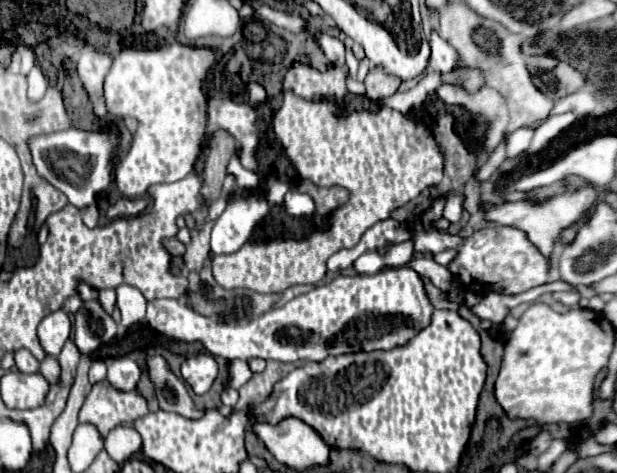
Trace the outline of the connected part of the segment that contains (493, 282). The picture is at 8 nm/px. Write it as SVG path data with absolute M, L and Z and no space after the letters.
M496 226L476 230L464 240L458 256L450 264L450 272L462 286L480 286L488 292L520 294L548 282L548 258L528 240L526 232L514 226Z

